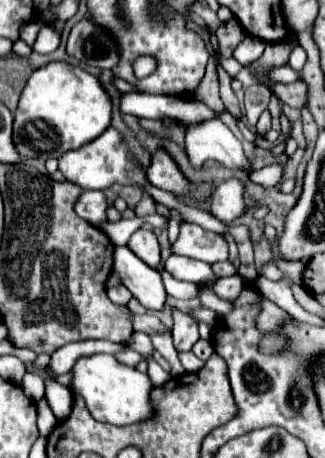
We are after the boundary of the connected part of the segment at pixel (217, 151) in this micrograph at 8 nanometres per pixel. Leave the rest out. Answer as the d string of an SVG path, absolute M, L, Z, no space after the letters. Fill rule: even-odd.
M220 118L186 126L186 152L194 166L202 166L214 158L228 168L248 172L248 158L240 142Z

